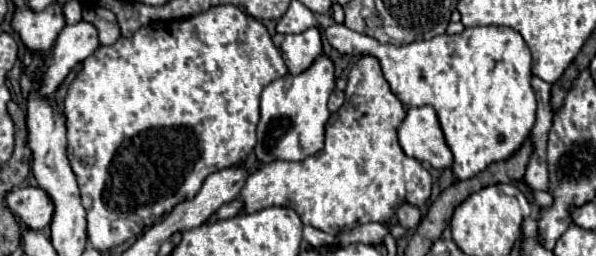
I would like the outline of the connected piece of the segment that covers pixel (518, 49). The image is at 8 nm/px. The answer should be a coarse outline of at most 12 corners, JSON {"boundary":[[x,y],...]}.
{"boundary":[[508,26],[392,46],[376,56],[406,106],[436,108],[458,180],[530,136],[532,56]]}

